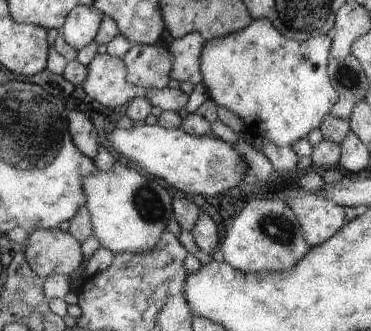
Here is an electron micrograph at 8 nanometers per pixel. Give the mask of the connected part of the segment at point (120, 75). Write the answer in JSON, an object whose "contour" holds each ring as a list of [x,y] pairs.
{"contour":[[[97,54],[86,68],[88,76],[81,88],[106,108],[119,108],[127,102],[135,101],[135,98],[147,96],[147,89],[127,82],[127,70],[121,57]]]}

